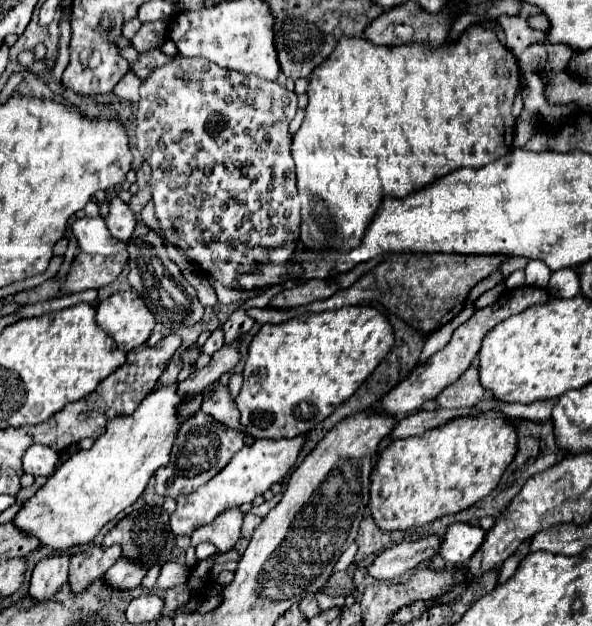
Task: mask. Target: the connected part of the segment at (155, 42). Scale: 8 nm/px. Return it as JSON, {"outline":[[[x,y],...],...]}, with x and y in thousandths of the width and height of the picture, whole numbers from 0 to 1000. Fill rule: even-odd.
{"outline":[[[274,30],[274,34],[260,34],[260,37],[243,37],[236,43],[236,50],[220,62],[223,75],[230,81],[236,81],[236,85],[270,75],[270,69],[284,59],[284,34],[287,30]]]}

